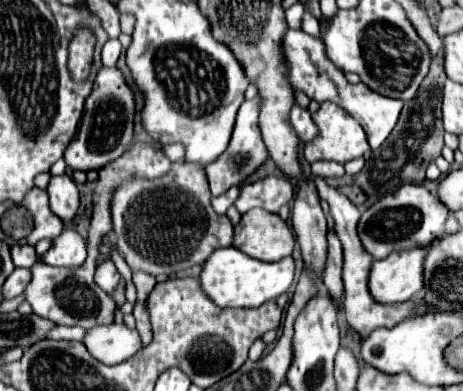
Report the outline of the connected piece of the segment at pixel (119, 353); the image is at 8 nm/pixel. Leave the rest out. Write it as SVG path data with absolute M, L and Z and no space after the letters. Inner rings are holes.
M113 323L113 325L101 325L101 327L89 329L83 337L83 345L87 347L89 355L95 357L97 361L101 361L105 365L117 365L117 363L127 361L129 357L133 357L141 349L141 339L139 339L137 329L129 329L127 325Z

